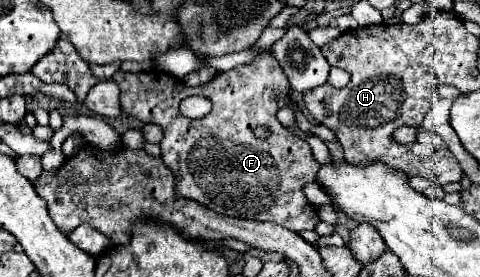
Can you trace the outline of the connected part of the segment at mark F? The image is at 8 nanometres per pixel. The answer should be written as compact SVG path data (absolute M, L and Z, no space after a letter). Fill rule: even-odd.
M270 51L260 53L252 63L240 65L232 71L218 75L214 81L202 87L188 87L178 77L164 73L164 71L142 71L142 73L124 73L116 71L112 81L120 87L120 105L126 115L140 119L142 123L160 125L164 137L160 141L164 165L174 173L176 181L176 195L184 199L192 199L216 213L224 213L230 217L244 217L256 221L270 221L282 225L290 231L304 231L314 229L320 221L316 215L314 205L304 197L302 187L316 177L318 161L314 159L310 145L300 139L298 135L290 133L282 127L276 119L278 105L274 101L274 93L286 95L290 85L280 69L278 61L272 57ZM200 95L212 101L212 111L204 119L186 119L180 115L178 105L184 97ZM256 127L266 127L270 135L266 139L258 139L254 135Z

